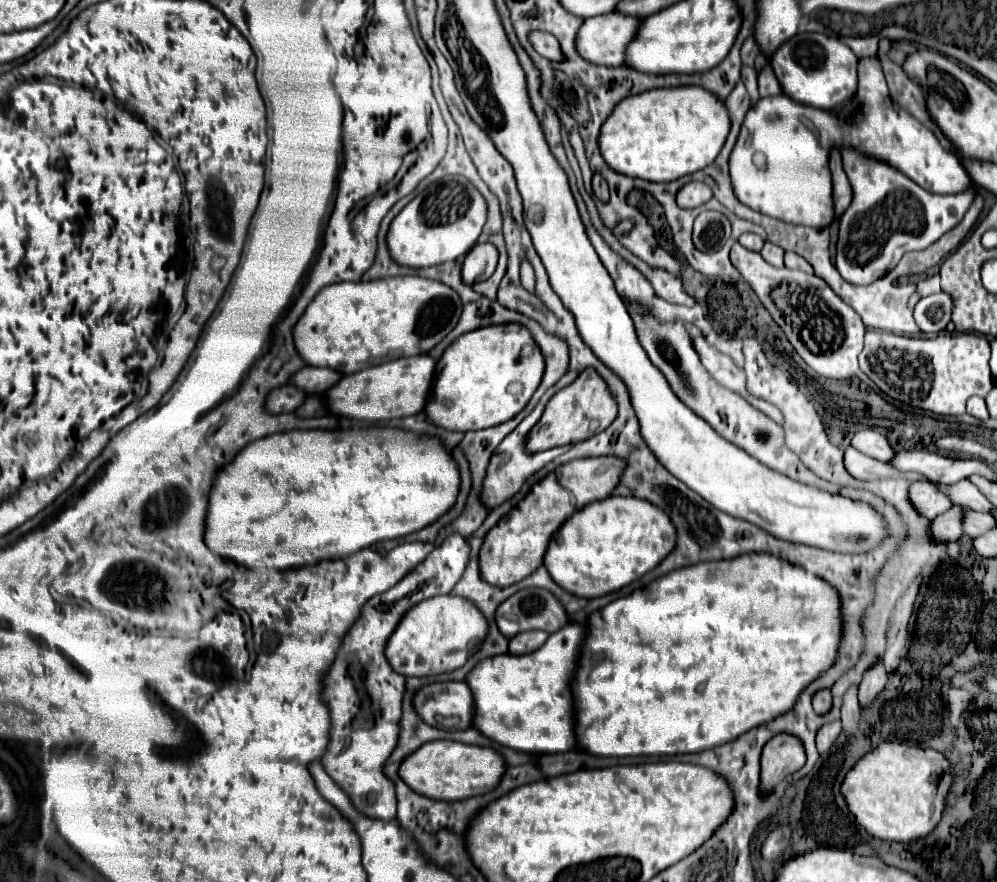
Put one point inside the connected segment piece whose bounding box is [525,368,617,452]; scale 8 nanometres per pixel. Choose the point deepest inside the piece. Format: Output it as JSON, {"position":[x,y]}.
{"position":[586,407]}

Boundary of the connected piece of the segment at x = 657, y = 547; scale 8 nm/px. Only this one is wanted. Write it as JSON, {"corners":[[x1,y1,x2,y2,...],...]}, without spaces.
{"corners":[[611,496,605,500,591,502,585,508,577,510,563,524,563,528,555,532,545,554,545,566,551,578,563,590,581,598,599,598,631,584,633,580,639,580,649,570,657,568,663,562,663,558,675,548,675,544,677,544,677,530,667,512,663,512,655,504,649,504,643,498]]}

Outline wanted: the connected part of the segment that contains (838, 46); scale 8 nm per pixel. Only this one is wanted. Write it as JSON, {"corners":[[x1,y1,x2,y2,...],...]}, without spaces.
{"corners":[[801,32,783,42,771,56,771,66,783,94,805,106,831,110,857,92,857,58,853,50,819,32]]}

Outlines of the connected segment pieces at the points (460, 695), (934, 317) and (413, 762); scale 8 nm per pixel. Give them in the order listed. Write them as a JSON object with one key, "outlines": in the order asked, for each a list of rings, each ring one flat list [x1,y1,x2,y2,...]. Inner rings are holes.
{"outlines":[[[447,682,427,686,415,696,417,714,429,726,441,730,457,730,473,726,473,694,465,682],[447,688,447,690,445,690]],[[937,292,921,298,914,306,913,316,921,332,937,334,951,322,953,298,947,292]],[[435,740,423,744,413,756,407,756,401,764,401,778,419,794,437,800,465,800,481,796,497,788,505,774,505,760,493,748,463,744,453,740]]]}

